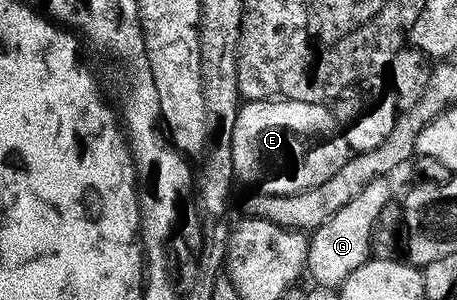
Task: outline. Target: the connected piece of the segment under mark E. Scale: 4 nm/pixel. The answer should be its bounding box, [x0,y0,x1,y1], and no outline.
[234,100,350,196]

